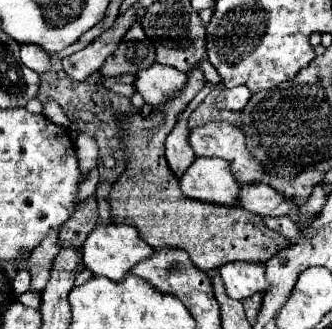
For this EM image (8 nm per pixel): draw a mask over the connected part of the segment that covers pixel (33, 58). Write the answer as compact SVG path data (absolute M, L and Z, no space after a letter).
M32 43L22 45L20 59L22 63L26 63L26 67L32 67L36 73L44 73L50 69L50 55L38 45L32 45Z

